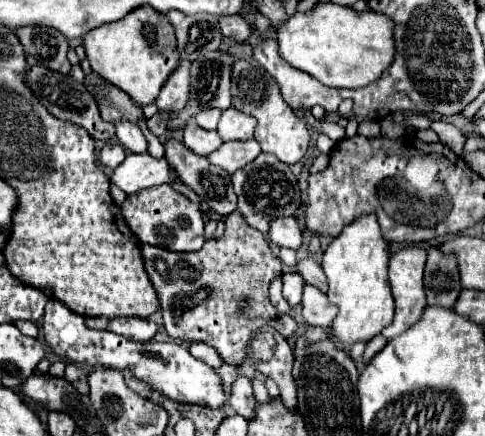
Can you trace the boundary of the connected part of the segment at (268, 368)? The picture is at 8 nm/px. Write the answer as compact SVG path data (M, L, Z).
M273 331L273 337L277 341L273 357L269 361L259 361L257 367L259 367L261 373L271 377L279 385L283 405L291 411L297 411L297 387L295 387L295 381L293 381L293 375L291 375L293 351L291 351L289 343L277 331Z

